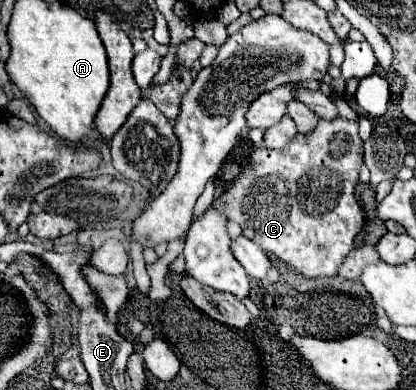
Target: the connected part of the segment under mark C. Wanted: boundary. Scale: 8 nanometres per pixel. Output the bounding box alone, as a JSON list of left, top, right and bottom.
[220,118,364,276]

